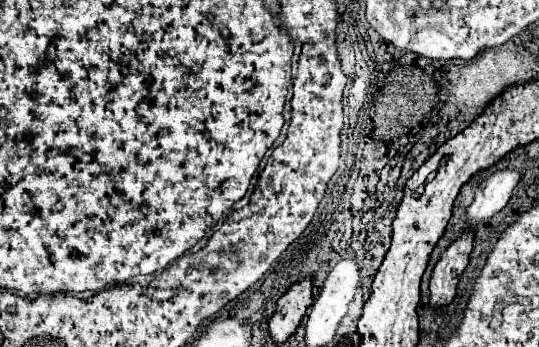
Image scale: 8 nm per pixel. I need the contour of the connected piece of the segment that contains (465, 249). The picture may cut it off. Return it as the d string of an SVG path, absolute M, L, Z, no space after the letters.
M465 231L459 239L455 239L443 253L441 259L437 261L433 273L431 273L431 307L443 307L453 301L455 297L455 287L457 281L463 273L463 269L469 263L469 255L473 249L473 231Z

